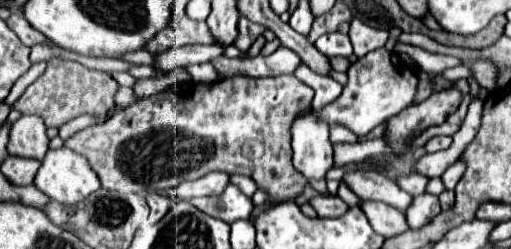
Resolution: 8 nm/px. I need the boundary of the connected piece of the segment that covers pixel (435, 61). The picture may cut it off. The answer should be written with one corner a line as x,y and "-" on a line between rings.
401,41
395,45
395,53
407,53
407,55
411,55
425,69
425,73
429,73
429,75
439,75
439,73
443,73
449,67
461,65
461,61
455,59
455,57
435,55
435,53
429,53
429,51
421,49
421,47
407,45
407,43
401,43

